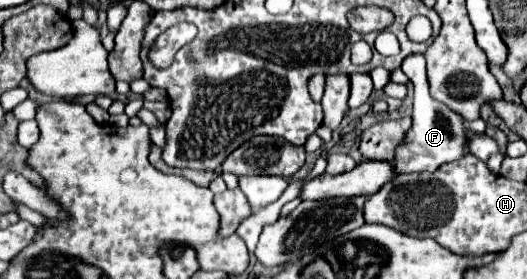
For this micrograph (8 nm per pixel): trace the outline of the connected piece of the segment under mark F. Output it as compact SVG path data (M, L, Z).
M412 53L404 59L402 71L410 77L414 83L414 123L410 131L406 133L406 139L396 147L396 157L394 167L398 167L398 173L420 173L420 171L436 171L442 163L454 161L464 157L468 151L464 149L464 131L466 127L476 133L484 133L486 130L486 121L464 121L458 113L448 109L444 103L438 103L430 97L429 82L426 79L426 61L422 53Z

